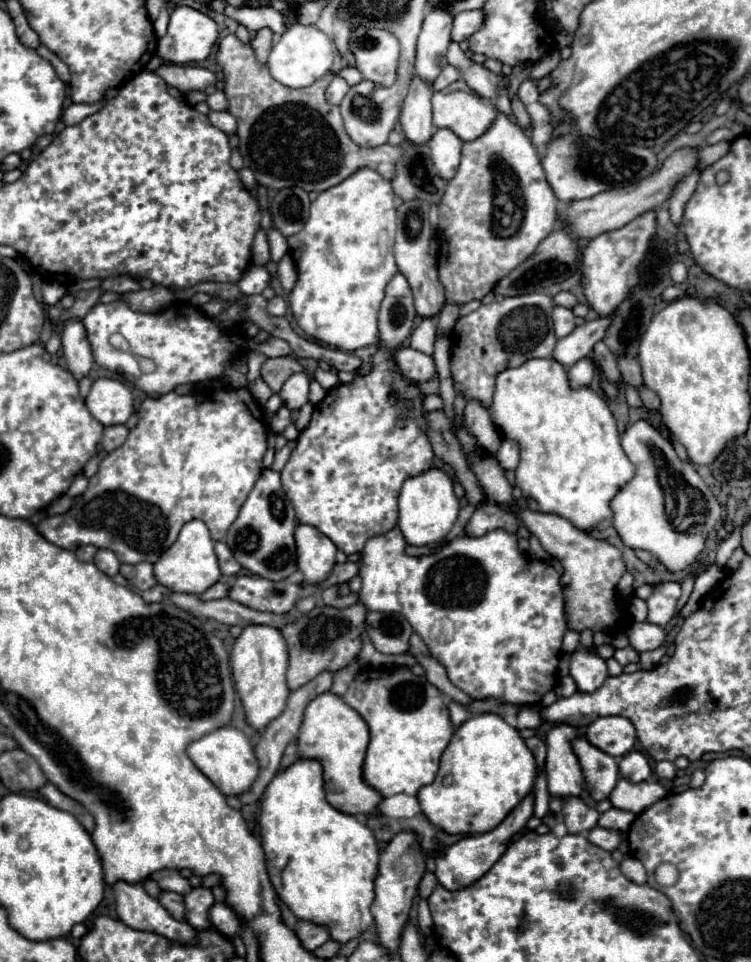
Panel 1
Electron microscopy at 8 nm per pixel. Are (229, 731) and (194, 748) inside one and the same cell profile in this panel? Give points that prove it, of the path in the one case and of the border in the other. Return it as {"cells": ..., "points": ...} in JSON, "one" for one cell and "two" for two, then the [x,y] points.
{"cells":"one","points":[[212,741]]}

